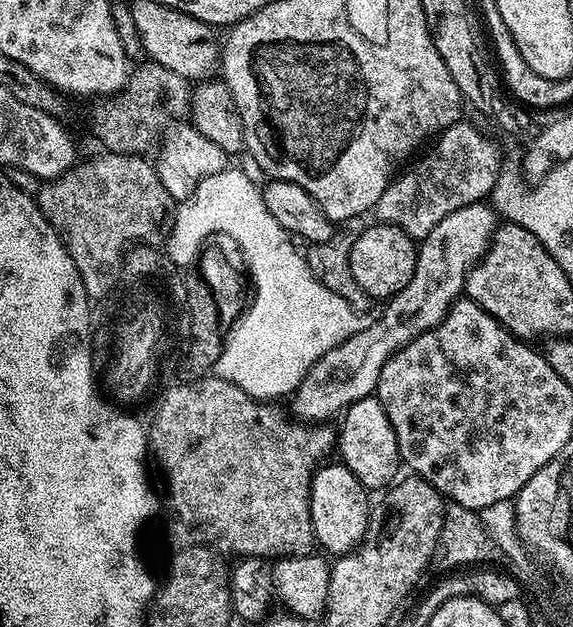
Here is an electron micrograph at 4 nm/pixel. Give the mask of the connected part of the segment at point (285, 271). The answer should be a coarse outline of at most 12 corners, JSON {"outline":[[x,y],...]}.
{"outline":[[203,178],[164,251],[196,265],[229,232],[257,289],[215,375],[296,391],[366,317],[315,278],[261,188]]}

